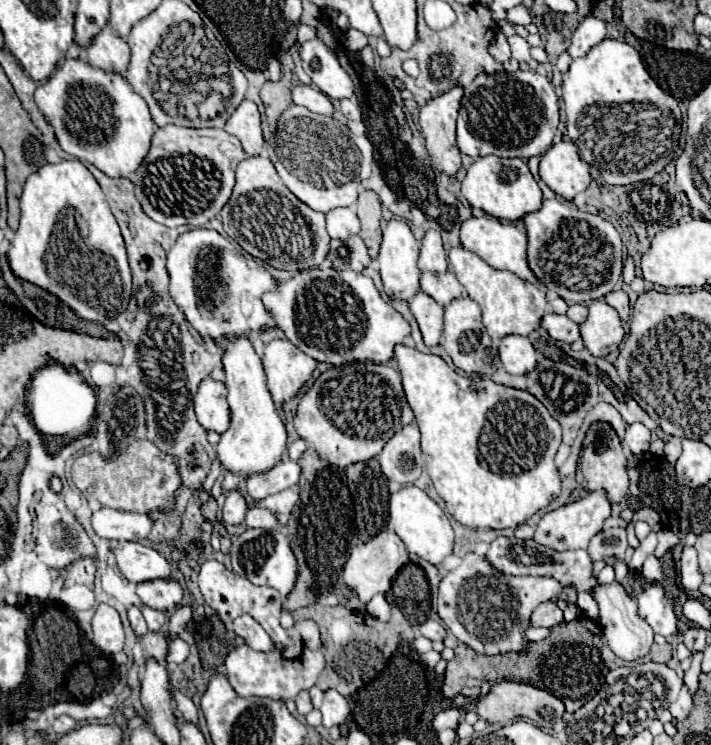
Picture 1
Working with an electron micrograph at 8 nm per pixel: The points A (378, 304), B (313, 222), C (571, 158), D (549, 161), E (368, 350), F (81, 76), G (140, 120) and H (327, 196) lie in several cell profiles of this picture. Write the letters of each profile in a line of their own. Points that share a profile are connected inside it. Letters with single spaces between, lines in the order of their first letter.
A E
B
C D
F G
H

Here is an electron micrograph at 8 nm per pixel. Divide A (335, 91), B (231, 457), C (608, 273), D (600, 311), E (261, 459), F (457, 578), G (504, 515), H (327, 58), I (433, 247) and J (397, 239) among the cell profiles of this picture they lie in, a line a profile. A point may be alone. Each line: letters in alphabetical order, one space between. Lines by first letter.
A H
B E
C
D
F
G
I
J

